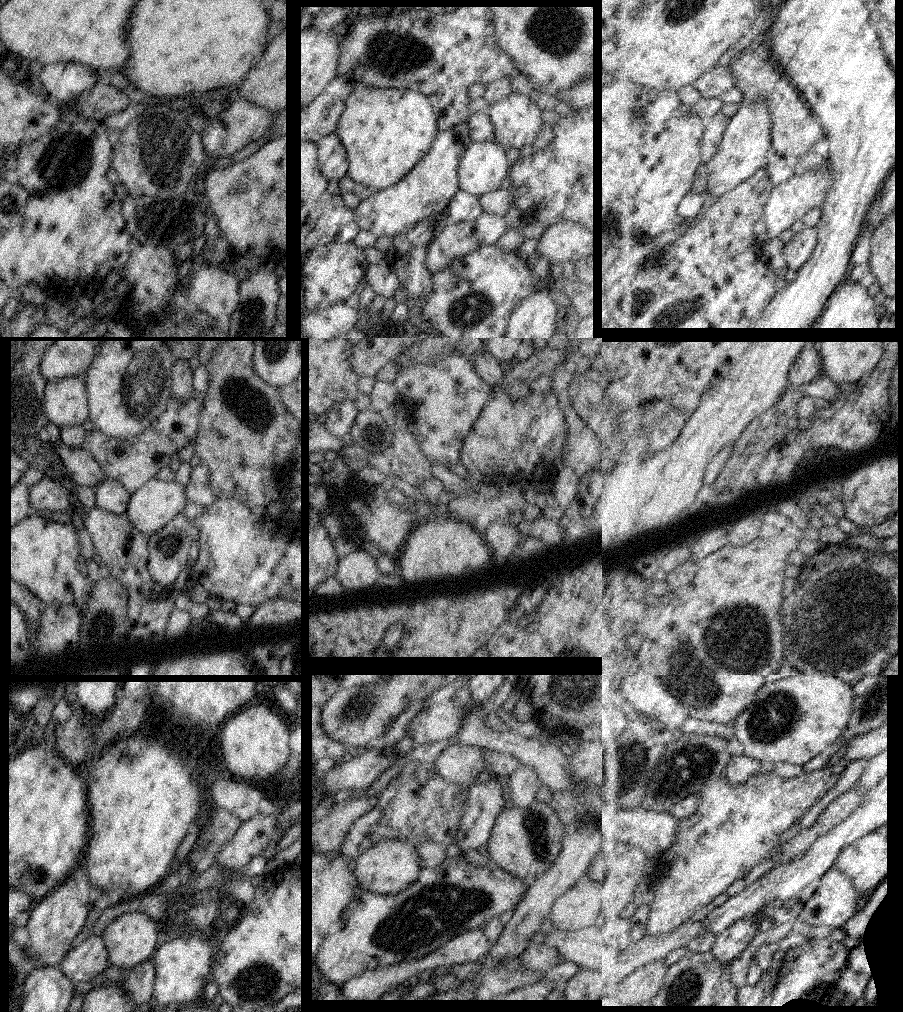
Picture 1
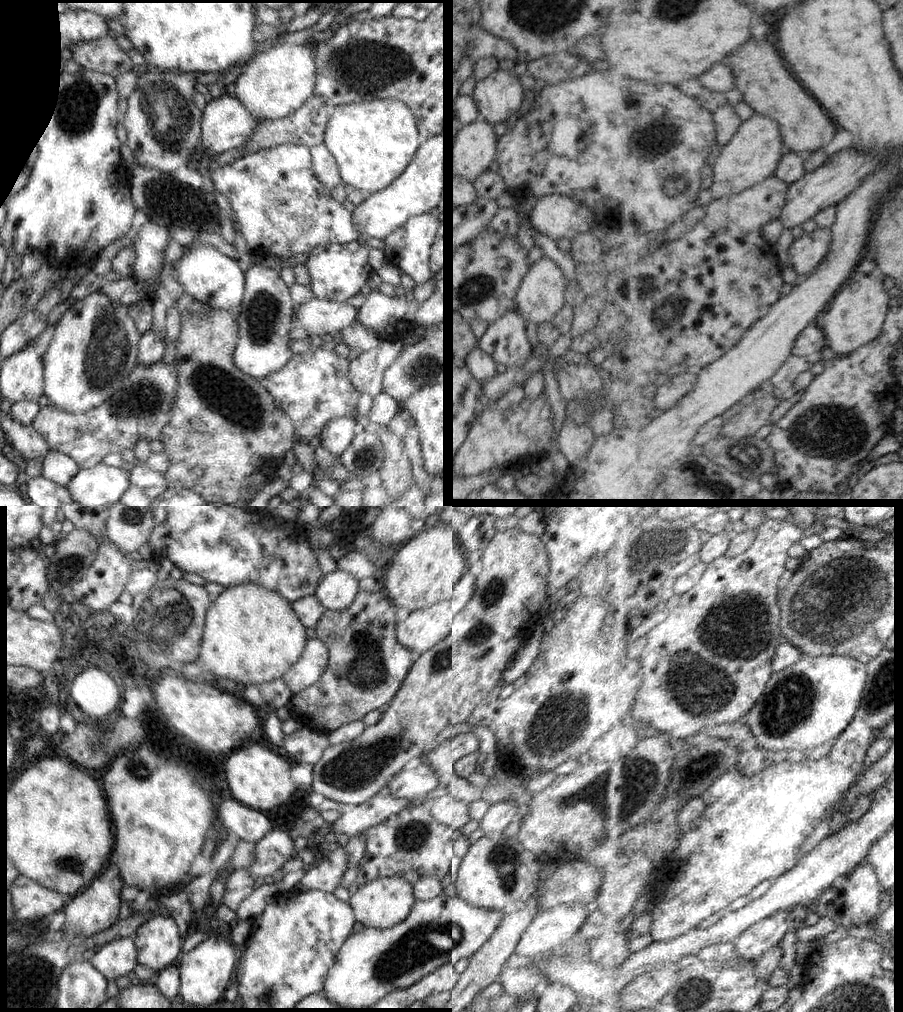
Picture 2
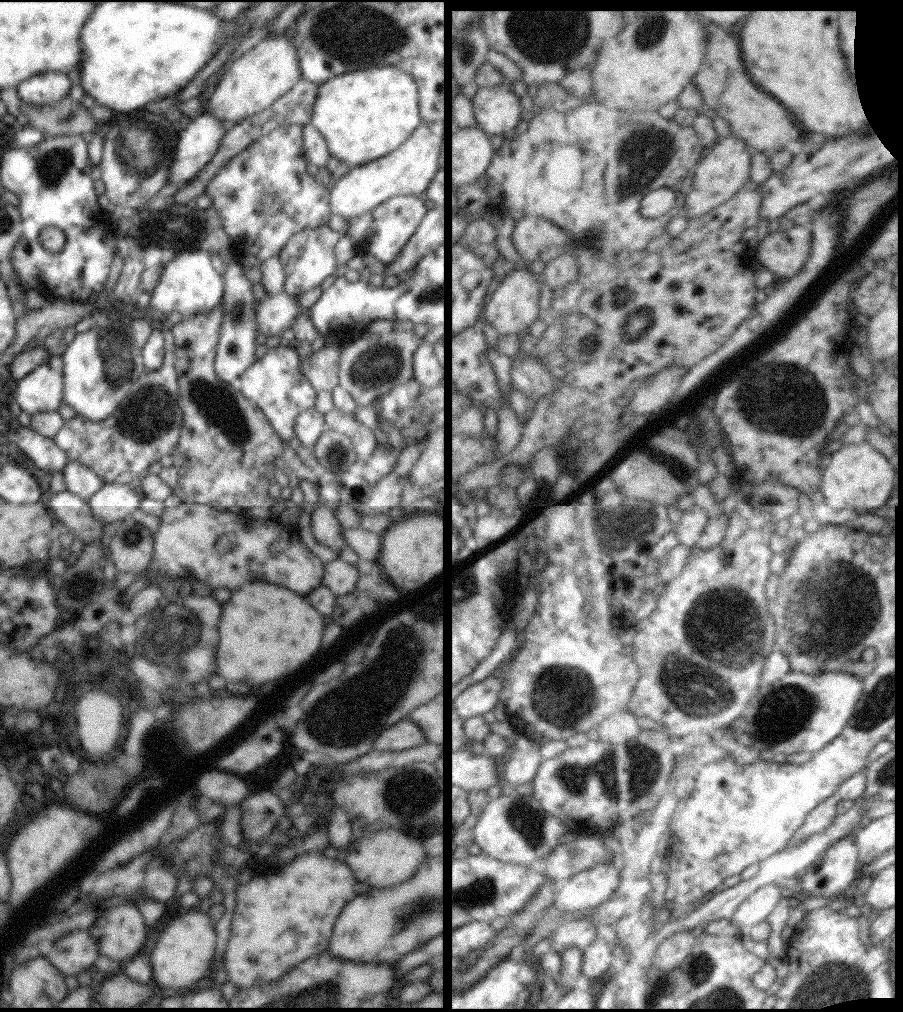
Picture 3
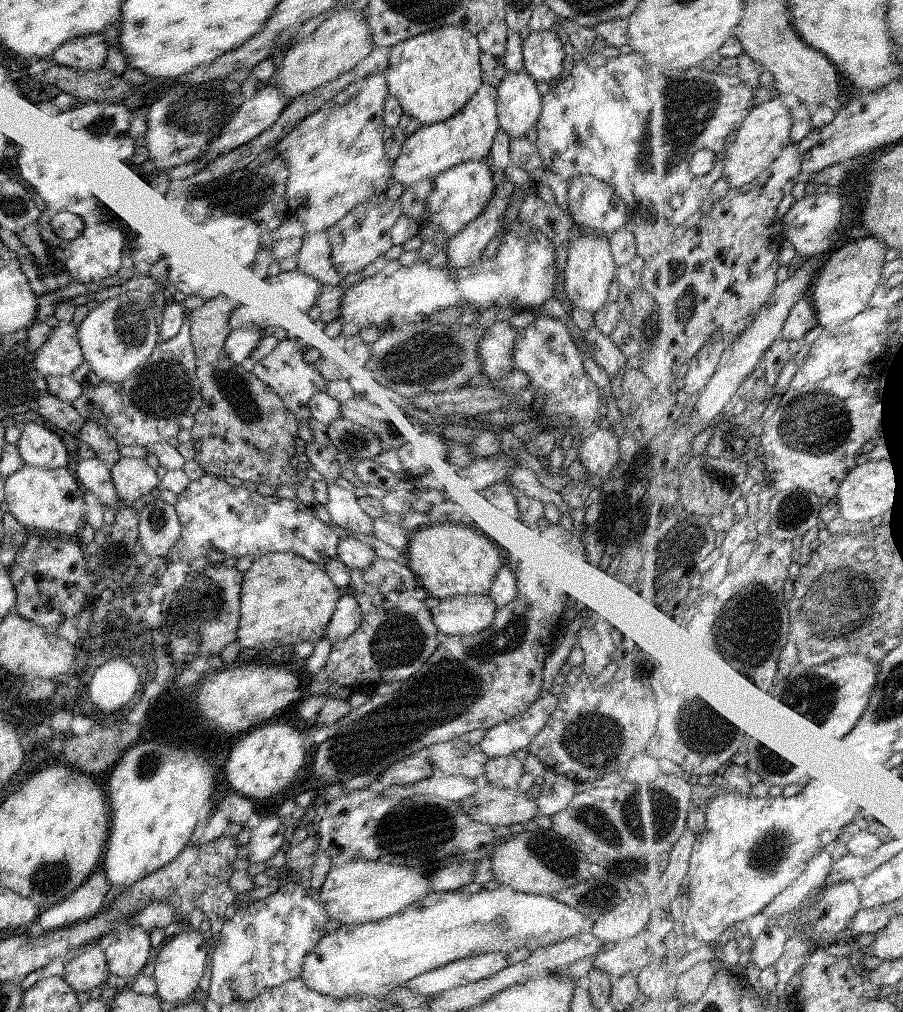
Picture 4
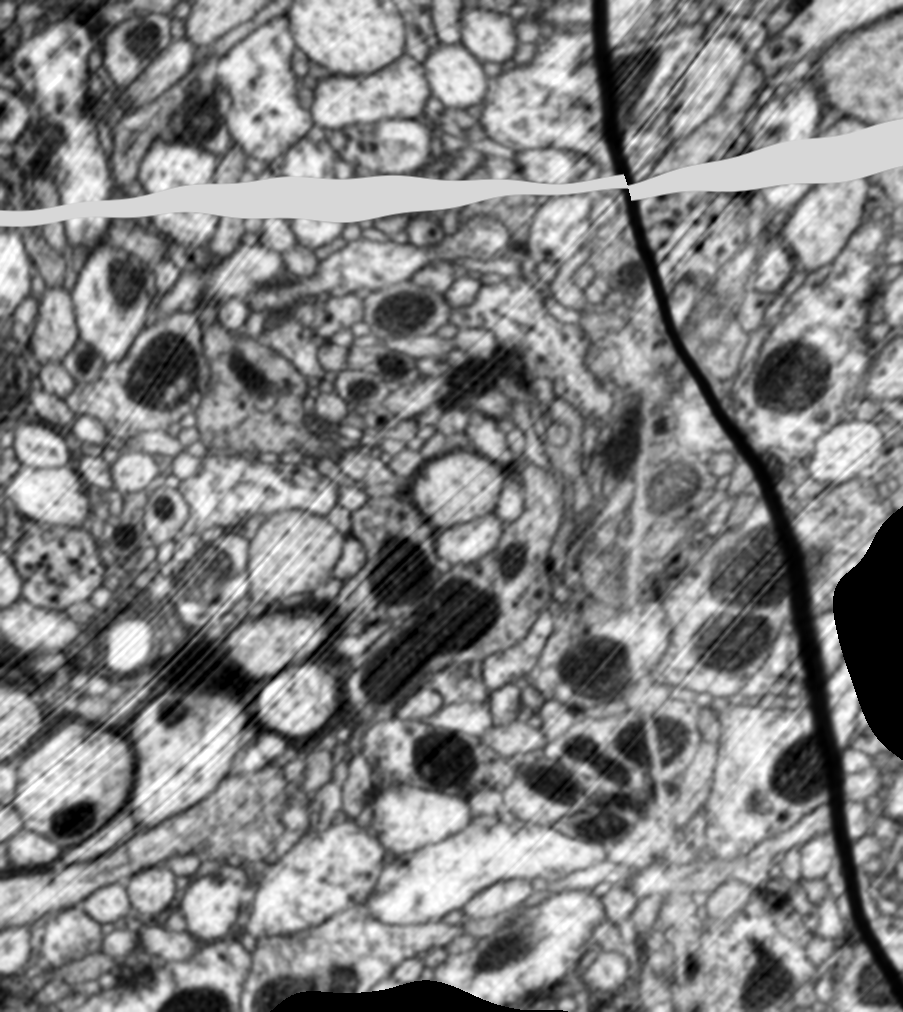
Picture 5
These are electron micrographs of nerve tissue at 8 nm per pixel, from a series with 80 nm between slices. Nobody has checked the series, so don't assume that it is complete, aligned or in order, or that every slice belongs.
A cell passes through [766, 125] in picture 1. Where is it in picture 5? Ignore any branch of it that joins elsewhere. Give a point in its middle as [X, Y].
[716, 67]

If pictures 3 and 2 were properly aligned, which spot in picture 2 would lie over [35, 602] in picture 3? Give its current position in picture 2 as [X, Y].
[32, 570]

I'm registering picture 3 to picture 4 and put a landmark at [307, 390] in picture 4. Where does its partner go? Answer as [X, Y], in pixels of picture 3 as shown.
[294, 404]

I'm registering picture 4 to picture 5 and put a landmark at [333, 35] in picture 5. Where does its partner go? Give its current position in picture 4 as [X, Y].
[424, 78]

